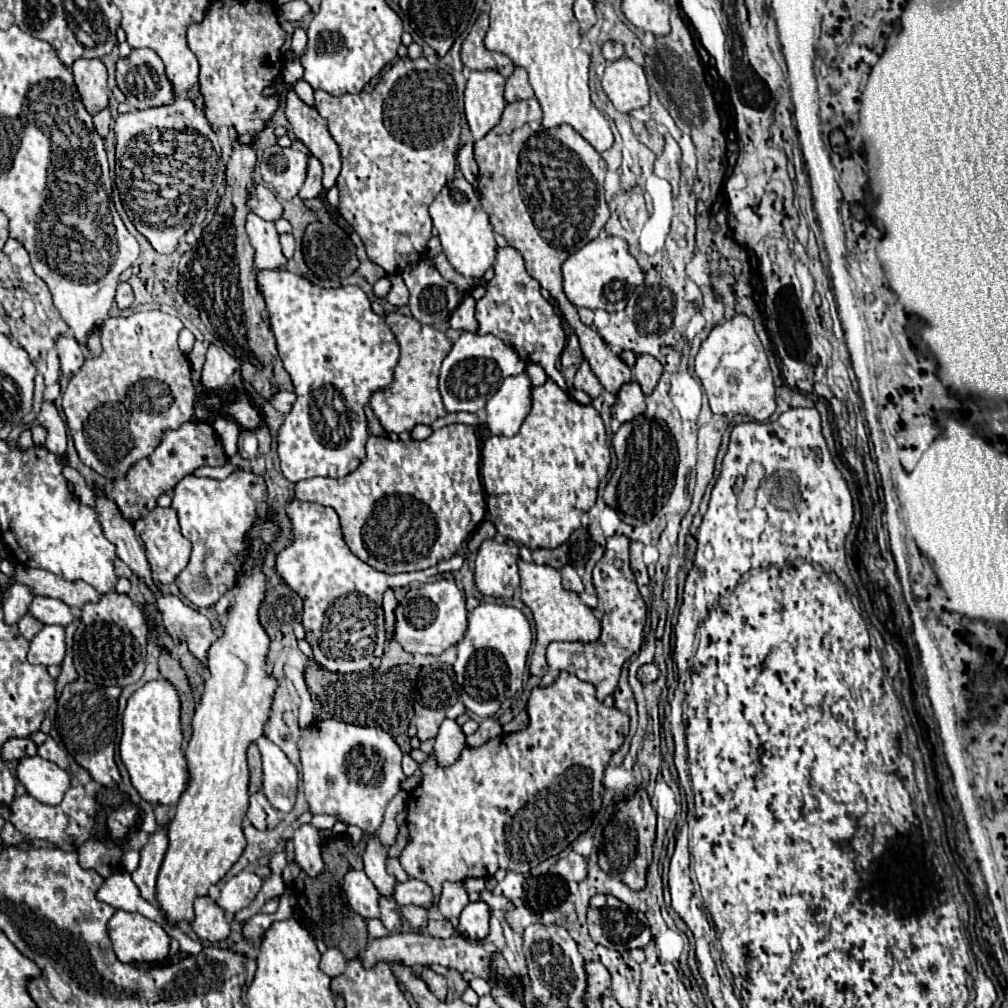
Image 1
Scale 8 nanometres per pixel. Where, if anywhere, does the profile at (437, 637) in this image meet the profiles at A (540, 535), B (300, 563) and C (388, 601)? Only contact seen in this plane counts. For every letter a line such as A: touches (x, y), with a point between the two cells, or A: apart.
A: apart
B: touches (424, 583)
C: touches (395, 615)

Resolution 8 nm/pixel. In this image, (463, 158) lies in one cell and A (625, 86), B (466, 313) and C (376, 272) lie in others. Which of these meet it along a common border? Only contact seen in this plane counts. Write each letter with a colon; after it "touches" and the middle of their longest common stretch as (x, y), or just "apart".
A: apart
B: apart
C: apart

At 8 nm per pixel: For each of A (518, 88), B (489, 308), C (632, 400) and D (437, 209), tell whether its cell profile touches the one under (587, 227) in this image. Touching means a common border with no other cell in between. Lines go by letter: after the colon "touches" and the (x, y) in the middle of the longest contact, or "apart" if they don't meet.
A: touches (520, 99)
B: touches (525, 264)
C: touches (622, 385)
D: touches (485, 211)

